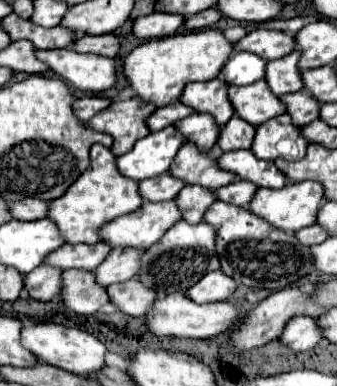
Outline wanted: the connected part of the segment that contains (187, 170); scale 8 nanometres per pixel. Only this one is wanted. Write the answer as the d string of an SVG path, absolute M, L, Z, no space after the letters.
M190 141L178 151L170 173L182 181L188 181L190 185L202 185L210 189L218 189L236 181L234 173L218 169L218 161L212 159L206 151L200 151L198 145Z

